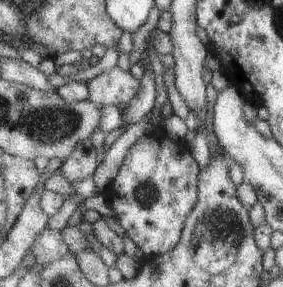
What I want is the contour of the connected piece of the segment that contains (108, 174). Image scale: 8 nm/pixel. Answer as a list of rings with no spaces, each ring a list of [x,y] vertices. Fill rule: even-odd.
[[[145,119],[141,123],[128,128],[128,130],[116,140],[107,152],[106,158],[94,176],[94,180],[98,186],[98,194],[104,195],[107,188],[118,178],[123,164],[126,162],[128,154],[130,154],[130,150],[132,150],[132,147],[141,138],[150,134],[148,133],[150,126],[152,126],[152,124]]]

